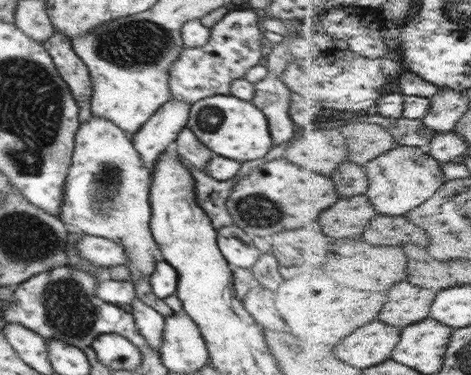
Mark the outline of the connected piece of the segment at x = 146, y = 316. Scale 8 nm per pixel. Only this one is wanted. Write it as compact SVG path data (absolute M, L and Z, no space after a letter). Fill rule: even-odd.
M137 298L129 305L133 307L131 314L135 318L138 332L144 336L147 344L154 352L160 353L160 346L163 344L165 318Z

